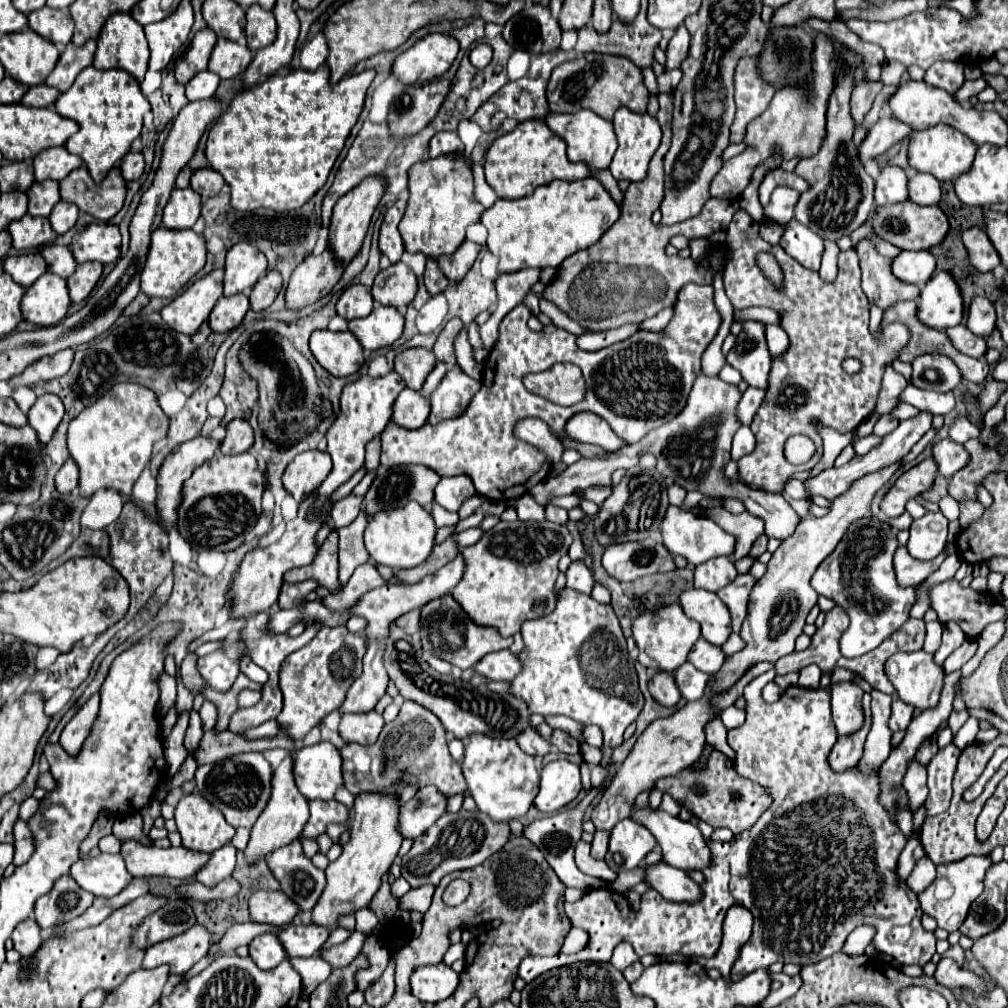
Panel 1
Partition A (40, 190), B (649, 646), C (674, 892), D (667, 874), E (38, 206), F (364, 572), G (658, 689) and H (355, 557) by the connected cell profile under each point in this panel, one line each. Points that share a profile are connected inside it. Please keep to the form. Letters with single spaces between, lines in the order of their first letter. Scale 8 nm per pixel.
A E
B
C D
F
G
H

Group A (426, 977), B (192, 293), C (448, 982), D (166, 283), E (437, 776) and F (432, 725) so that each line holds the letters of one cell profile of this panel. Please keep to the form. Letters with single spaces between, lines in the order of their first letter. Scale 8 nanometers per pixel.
A C
B
D
E F

